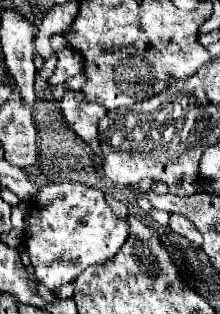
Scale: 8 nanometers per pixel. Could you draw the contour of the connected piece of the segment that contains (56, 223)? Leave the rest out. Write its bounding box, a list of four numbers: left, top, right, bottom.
[24,183,128,289]

